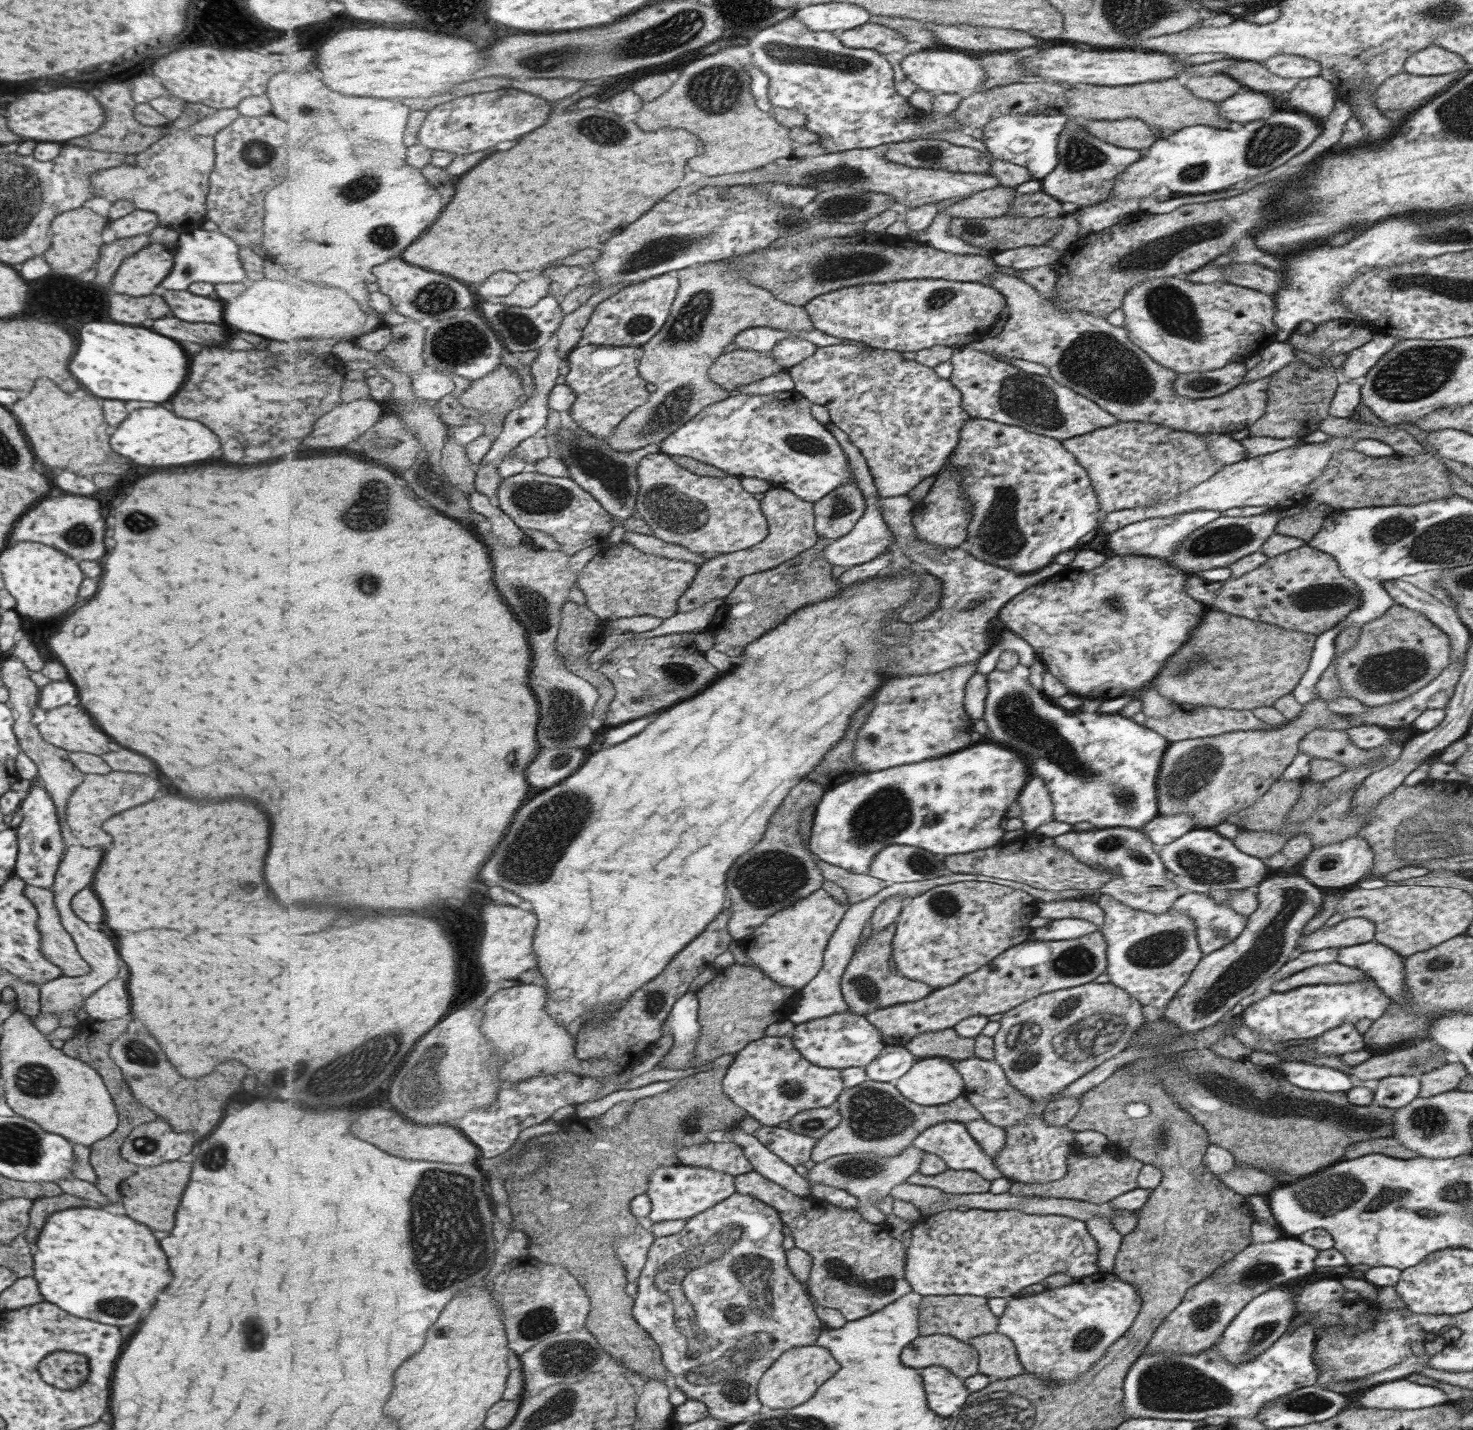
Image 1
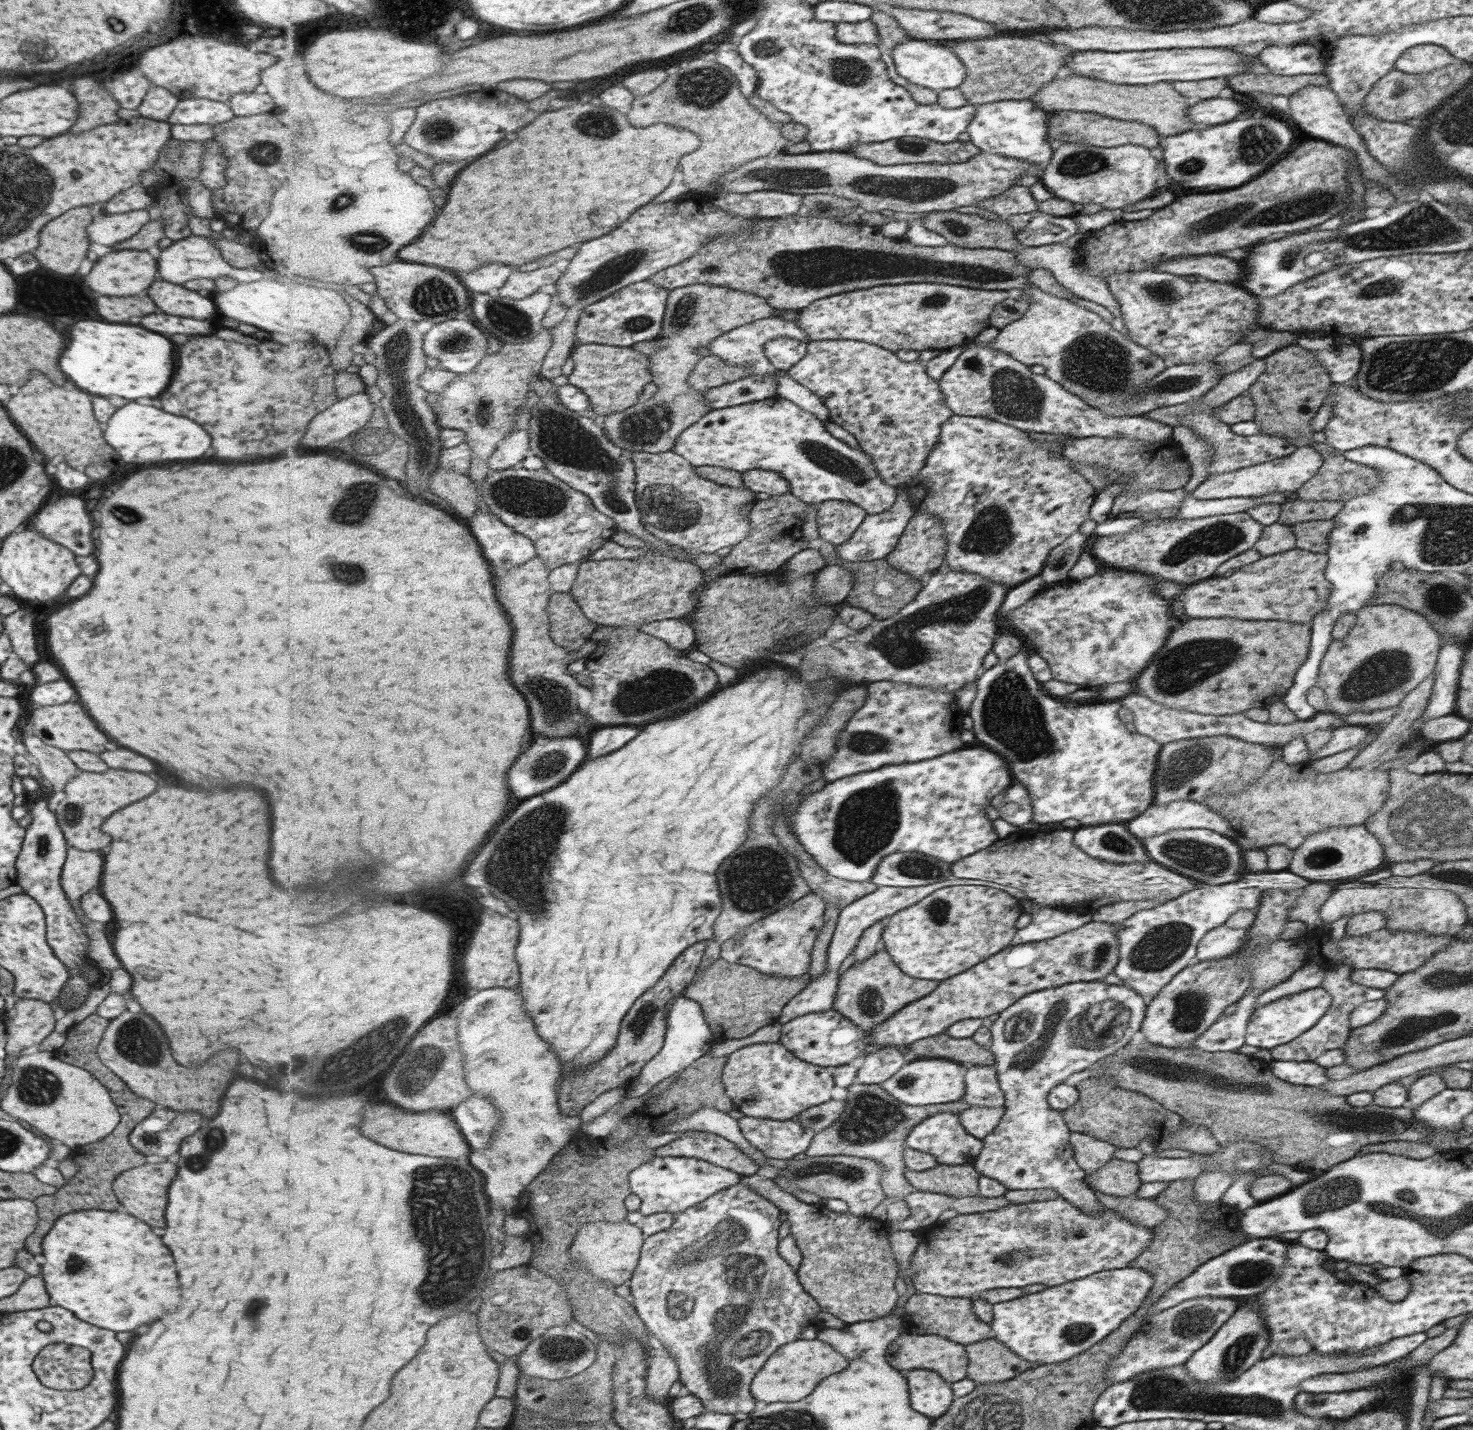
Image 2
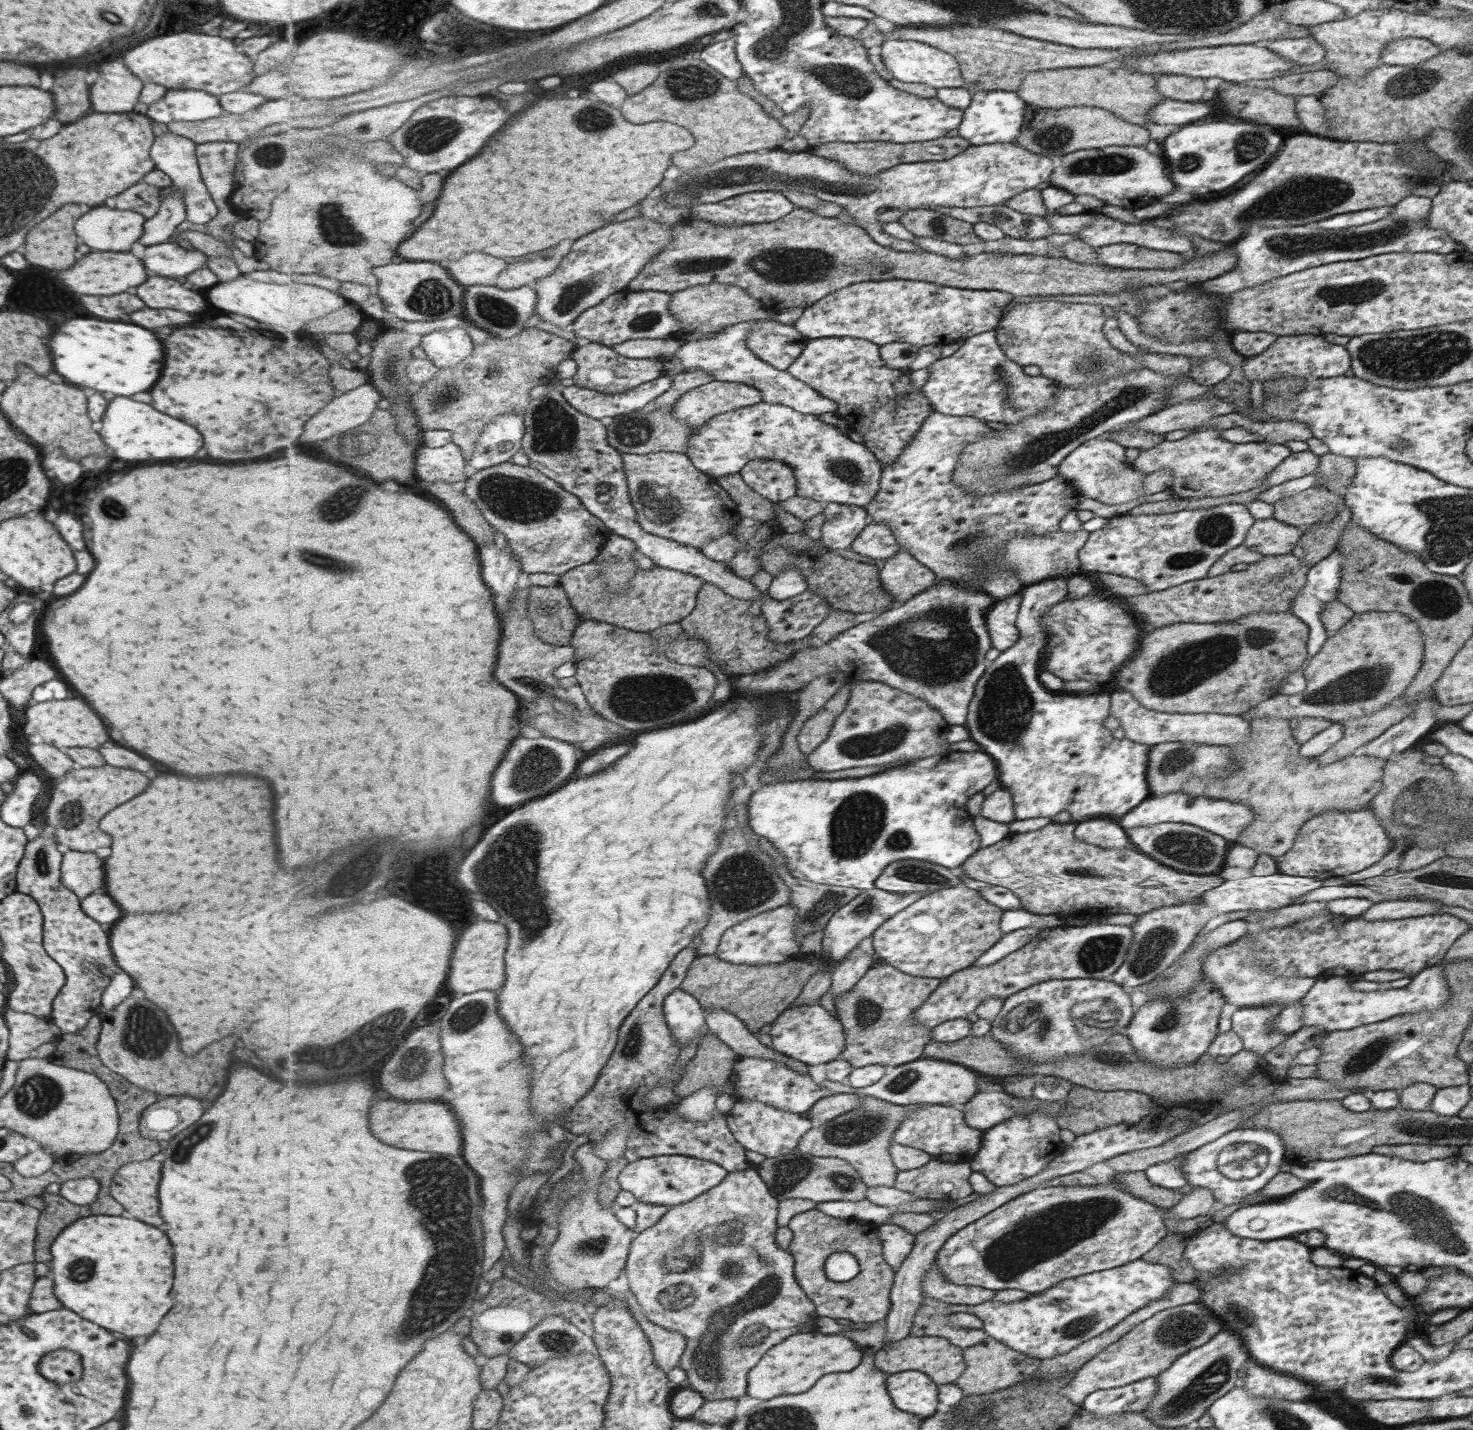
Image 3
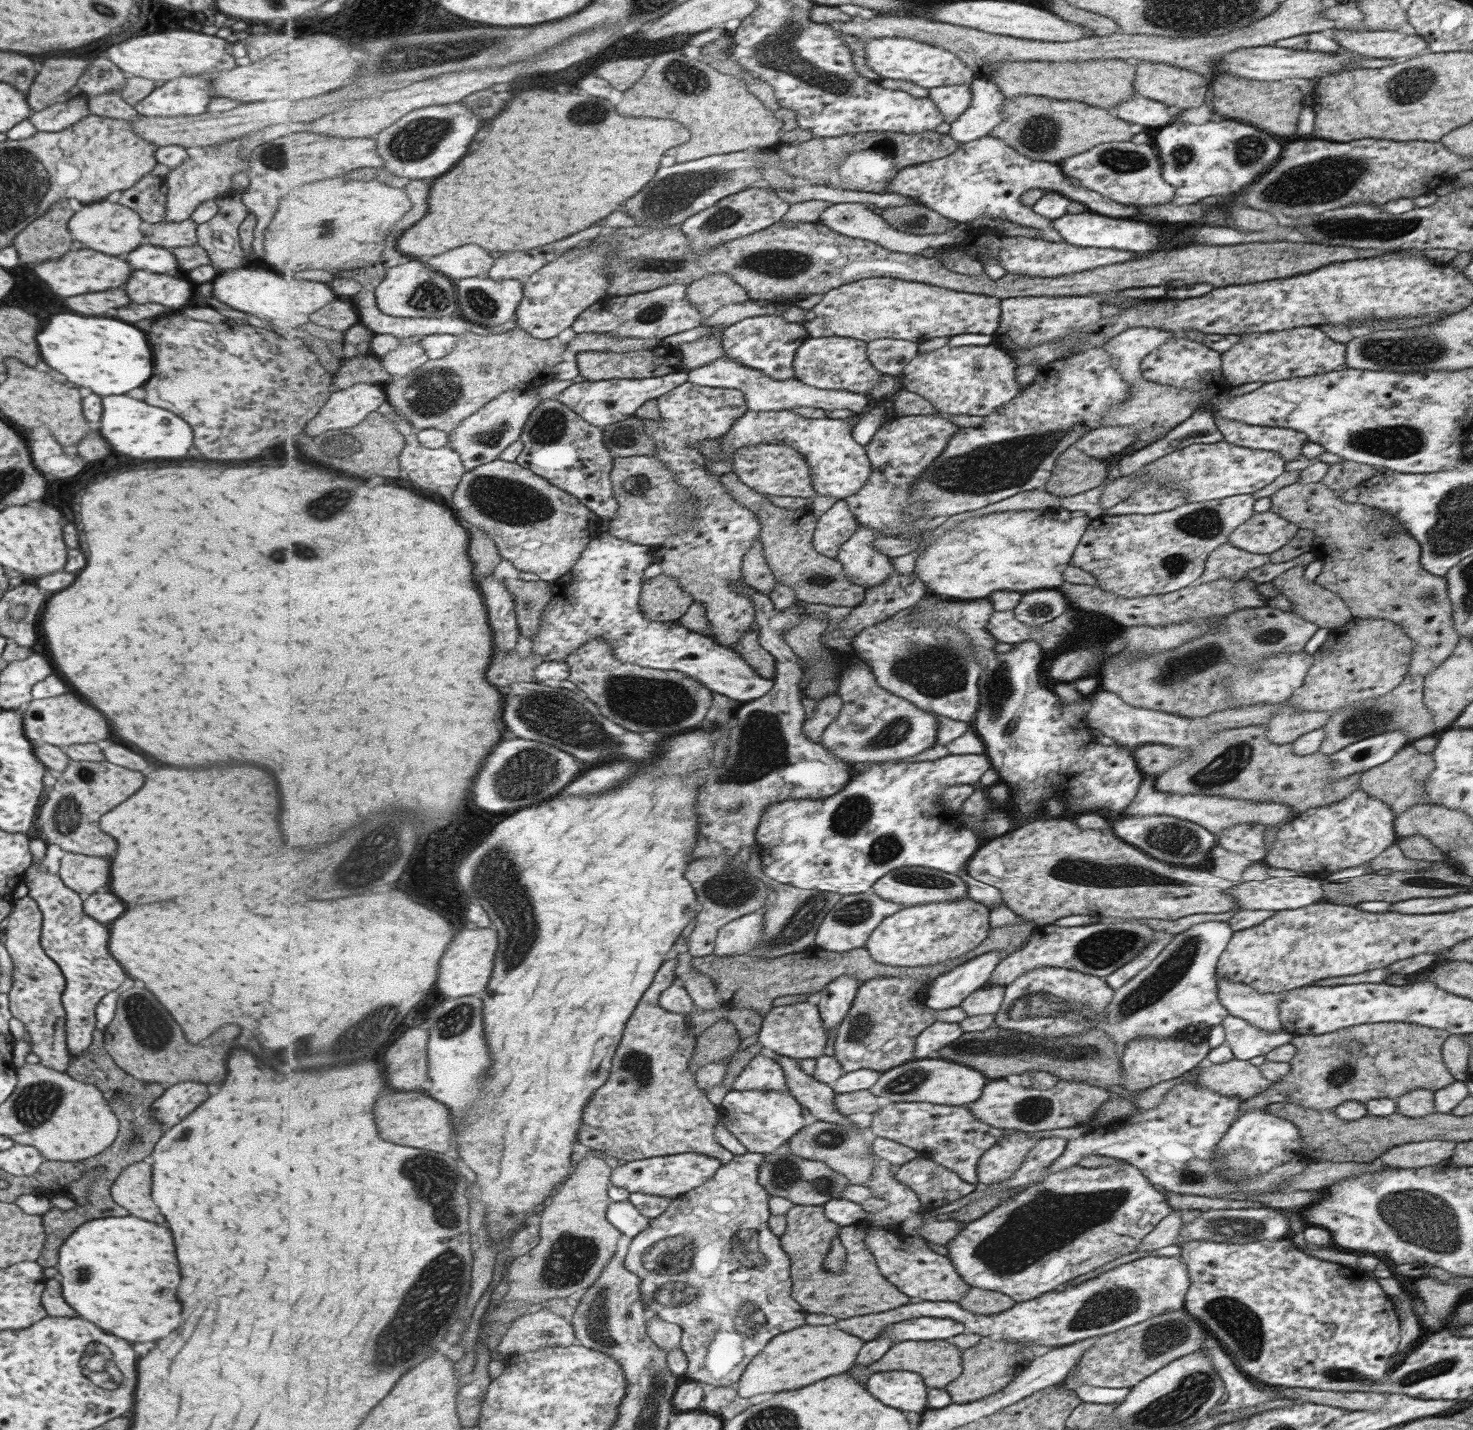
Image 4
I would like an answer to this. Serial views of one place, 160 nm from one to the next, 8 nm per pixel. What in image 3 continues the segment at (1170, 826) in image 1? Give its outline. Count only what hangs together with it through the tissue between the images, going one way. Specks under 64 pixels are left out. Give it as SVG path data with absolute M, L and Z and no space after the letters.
M1185 792L1170 793L1167 796L1150 796L1137 807L1132 808L1125 818L1121 818L1117 824L1121 828L1137 828L1138 826L1153 826L1161 822L1187 823L1213 834L1222 836L1225 840L1235 842L1238 833L1255 818L1255 812L1240 802L1229 802L1228 800L1211 799L1199 796L1193 798Z

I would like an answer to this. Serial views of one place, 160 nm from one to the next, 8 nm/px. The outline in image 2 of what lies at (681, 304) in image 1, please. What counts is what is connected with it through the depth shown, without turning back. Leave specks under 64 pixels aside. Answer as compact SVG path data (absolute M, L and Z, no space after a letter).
M690 284L670 291L664 328L656 338L658 349L650 356L652 382L658 386L658 391L653 398L602 419L607 436L617 446L633 453L672 451L680 434L712 411L705 391L693 388L690 383L691 373L704 358L697 350L710 346L717 338L736 328L772 316L797 323L800 311L777 310L765 297L725 285Z

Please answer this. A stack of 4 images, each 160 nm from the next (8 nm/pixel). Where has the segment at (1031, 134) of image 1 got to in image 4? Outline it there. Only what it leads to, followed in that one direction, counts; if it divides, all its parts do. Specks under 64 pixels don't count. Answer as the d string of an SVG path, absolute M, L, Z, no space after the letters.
M974 78L967 84L971 90L969 108L955 121L949 123L949 136L959 144L989 136L1003 121L1001 103L1003 93L989 80Z

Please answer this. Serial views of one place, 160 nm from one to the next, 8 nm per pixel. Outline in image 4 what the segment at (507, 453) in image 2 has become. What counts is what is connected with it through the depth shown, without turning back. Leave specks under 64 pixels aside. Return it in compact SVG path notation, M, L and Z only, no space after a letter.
M523 387L508 390L477 410L473 416L466 418L451 432L449 444L462 456L468 472L499 459L514 442L520 440L532 412L543 402L537 391L538 389L523 391Z

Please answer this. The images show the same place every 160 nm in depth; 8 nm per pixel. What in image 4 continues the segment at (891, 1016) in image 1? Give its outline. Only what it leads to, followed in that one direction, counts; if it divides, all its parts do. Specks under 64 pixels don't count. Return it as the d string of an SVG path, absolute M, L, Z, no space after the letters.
M1137 921L1108 924L1097 922L1071 927L1038 925L1029 935L1029 940L1023 947L1000 960L999 965L989 975L987 981L990 982L990 986L1009 986L1024 972L1044 966L1065 968L1103 978L1128 963L1154 938L1155 932Z

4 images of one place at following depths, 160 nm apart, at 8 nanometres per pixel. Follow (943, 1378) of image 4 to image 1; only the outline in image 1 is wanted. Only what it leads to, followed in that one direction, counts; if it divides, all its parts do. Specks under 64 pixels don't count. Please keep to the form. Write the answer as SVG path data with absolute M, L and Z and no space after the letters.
M919 1335L904 1352L905 1364L911 1368L941 1365L961 1379L979 1372L978 1352L966 1341L949 1335Z

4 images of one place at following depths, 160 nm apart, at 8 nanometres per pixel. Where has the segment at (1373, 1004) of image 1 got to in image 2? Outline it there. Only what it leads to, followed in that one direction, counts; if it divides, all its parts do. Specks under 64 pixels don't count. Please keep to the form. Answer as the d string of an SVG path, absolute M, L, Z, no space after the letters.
M1321 986L1268 1002L1250 1014L1246 1024L1244 1044L1269 1050L1280 1047L1281 1044L1288 1043L1303 1032L1312 1029L1314 1024L1329 1011L1332 1003L1332 996Z

